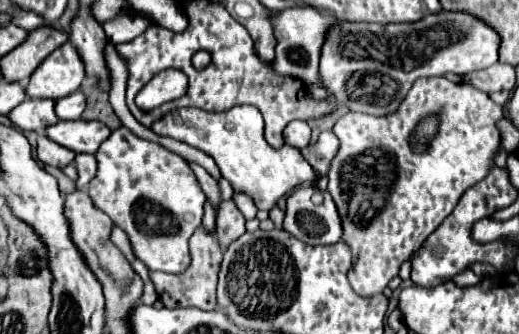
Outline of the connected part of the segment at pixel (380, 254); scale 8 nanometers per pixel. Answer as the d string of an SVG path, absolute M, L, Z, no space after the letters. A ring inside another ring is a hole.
M423 77L413 83L397 111L383 117L349 111L335 123L333 133L339 137L341 145L327 173L327 191L331 193L341 217L341 241L353 255L349 283L357 295L373 297L383 293L387 283L399 273L401 263L411 259L421 243L443 223L447 215L451 215L465 189L473 187L487 175L493 165L493 155L501 145L501 135L495 127L495 121L501 117L503 107L493 103L487 93L465 83L451 83L445 77ZM429 115L439 115L439 129L427 149L417 153L411 149L409 139L419 123Z

